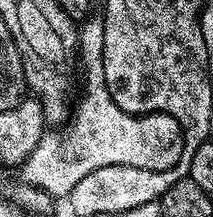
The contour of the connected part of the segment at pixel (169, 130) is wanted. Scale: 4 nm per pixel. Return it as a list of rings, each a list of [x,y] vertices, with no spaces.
[[[84,17],[77,26],[77,70],[78,73],[83,73],[83,87],[79,90],[79,103],[76,106],[74,103],[73,113],[66,123],[67,131],[59,130],[63,128],[44,129],[37,148],[33,148],[33,152],[29,152],[29,156],[17,167],[18,181],[41,188],[55,200],[66,199],[73,188],[85,176],[89,176],[89,172],[97,172],[97,168],[128,166],[145,168],[149,172],[161,172],[176,166],[183,157],[183,129],[178,120],[168,114],[126,114],[117,104],[117,100],[113,100],[109,84],[105,84],[105,24],[102,17],[91,17]]]

